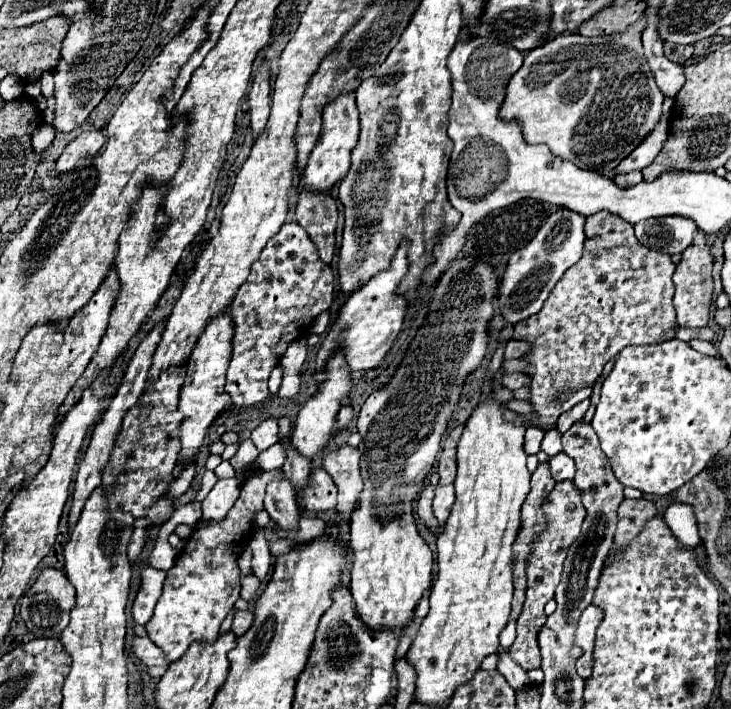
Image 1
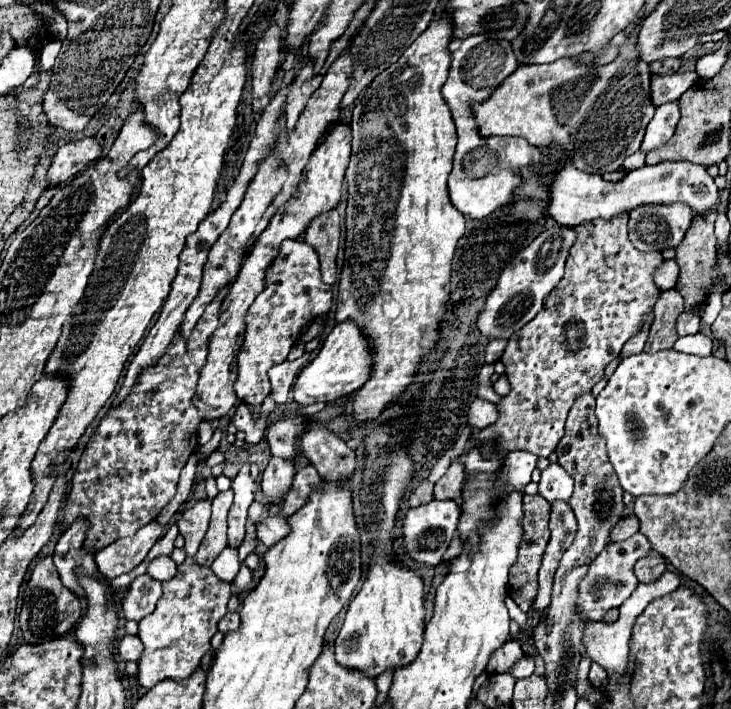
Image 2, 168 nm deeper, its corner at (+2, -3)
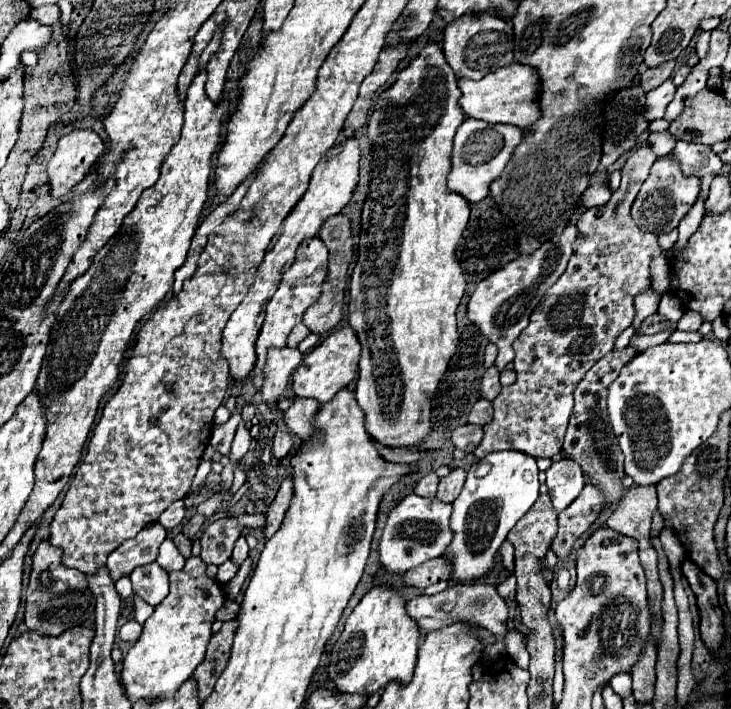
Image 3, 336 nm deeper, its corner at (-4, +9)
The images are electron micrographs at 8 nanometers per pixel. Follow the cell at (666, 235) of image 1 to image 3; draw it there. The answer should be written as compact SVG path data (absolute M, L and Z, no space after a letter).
M668 156L658 158L650 170L650 176L642 184L638 196L632 204L632 218L640 230L654 232L654 234L672 232L680 224L680 220L690 212L690 208L694 206L698 192L700 192L698 178L684 176L680 172L680 168L676 168L676 164L672 164L672 160L668 160Z

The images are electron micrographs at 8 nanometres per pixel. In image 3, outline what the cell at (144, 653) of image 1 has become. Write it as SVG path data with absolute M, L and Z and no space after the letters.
M128 620L122 628L120 628L120 638L134 644L142 634L142 626L136 622L136 620Z

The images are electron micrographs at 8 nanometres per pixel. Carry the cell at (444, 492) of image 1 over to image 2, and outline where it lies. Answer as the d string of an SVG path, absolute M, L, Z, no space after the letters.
M432 500L424 506L418 508L410 508L404 514L404 524L402 524L402 546L404 552L424 564L424 566L438 566L442 560L442 554L446 552L450 540L456 534L456 526L458 526L458 518L460 518L460 508L454 500Z

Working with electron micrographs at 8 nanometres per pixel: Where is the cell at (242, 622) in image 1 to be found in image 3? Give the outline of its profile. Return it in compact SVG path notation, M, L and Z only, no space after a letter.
M226 600L226 602L224 602L224 608L220 608L220 612L216 612L216 620L222 620L222 622L226 622L226 620L234 620L236 614L238 614L238 610L240 610L238 602L234 602L234 600Z

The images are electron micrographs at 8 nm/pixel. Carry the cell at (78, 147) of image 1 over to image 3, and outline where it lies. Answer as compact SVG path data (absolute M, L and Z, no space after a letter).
M72 130L62 136L48 162L50 190L54 196L68 194L104 152L104 142L94 130Z

